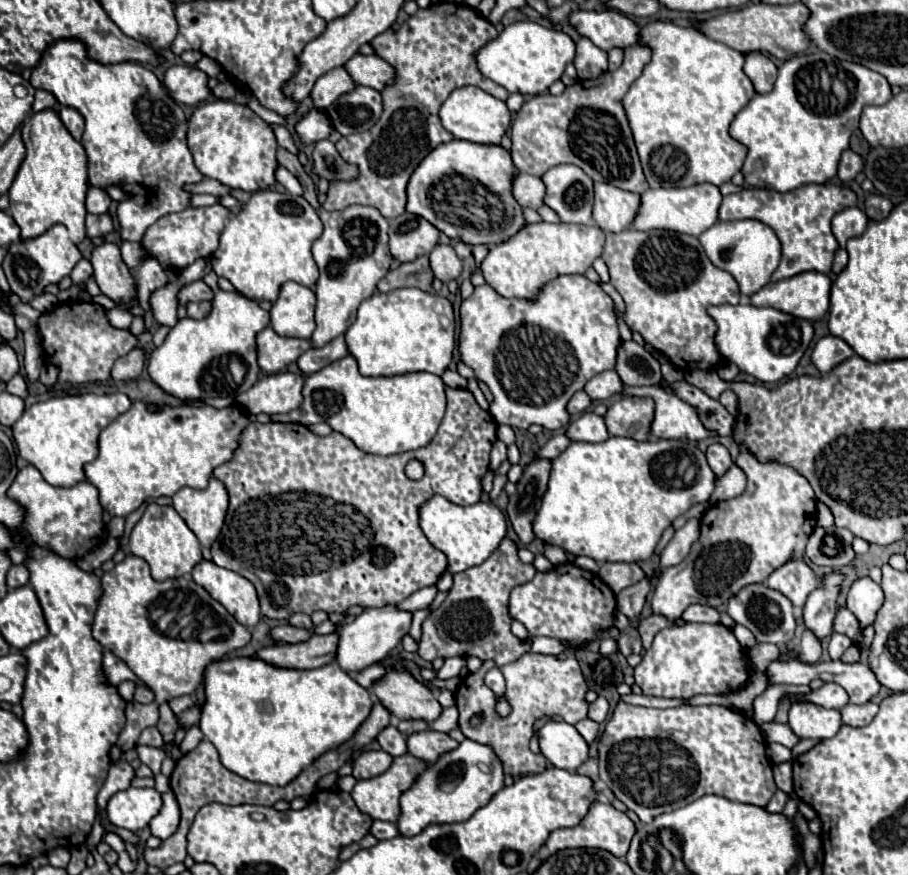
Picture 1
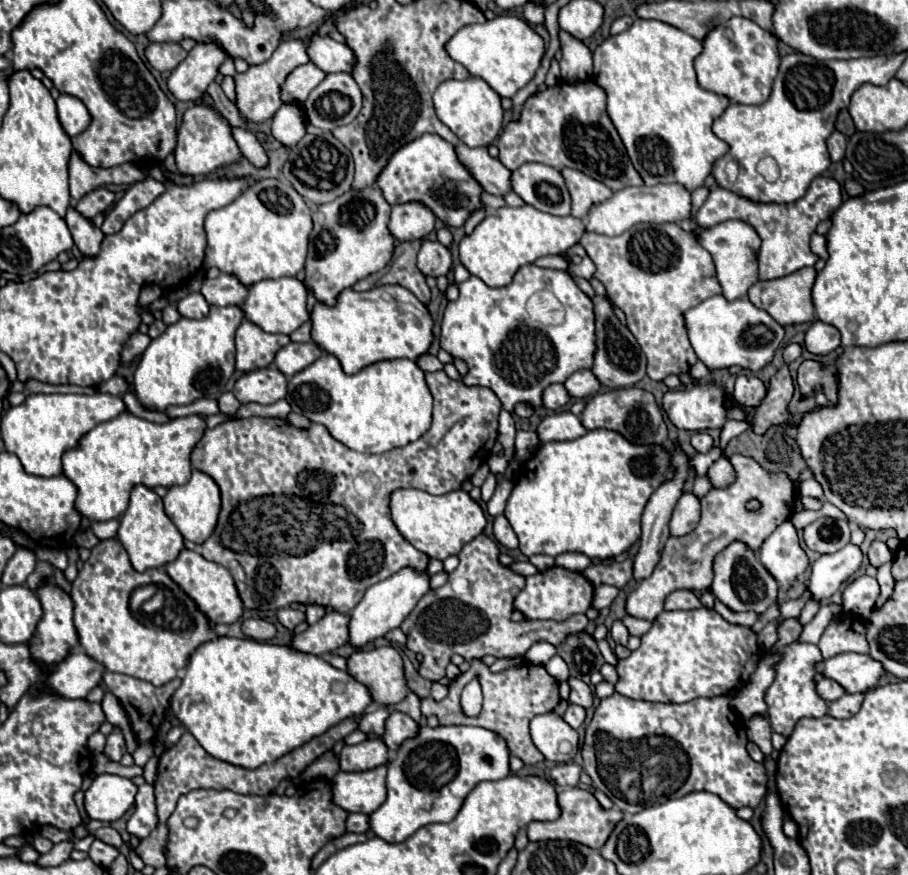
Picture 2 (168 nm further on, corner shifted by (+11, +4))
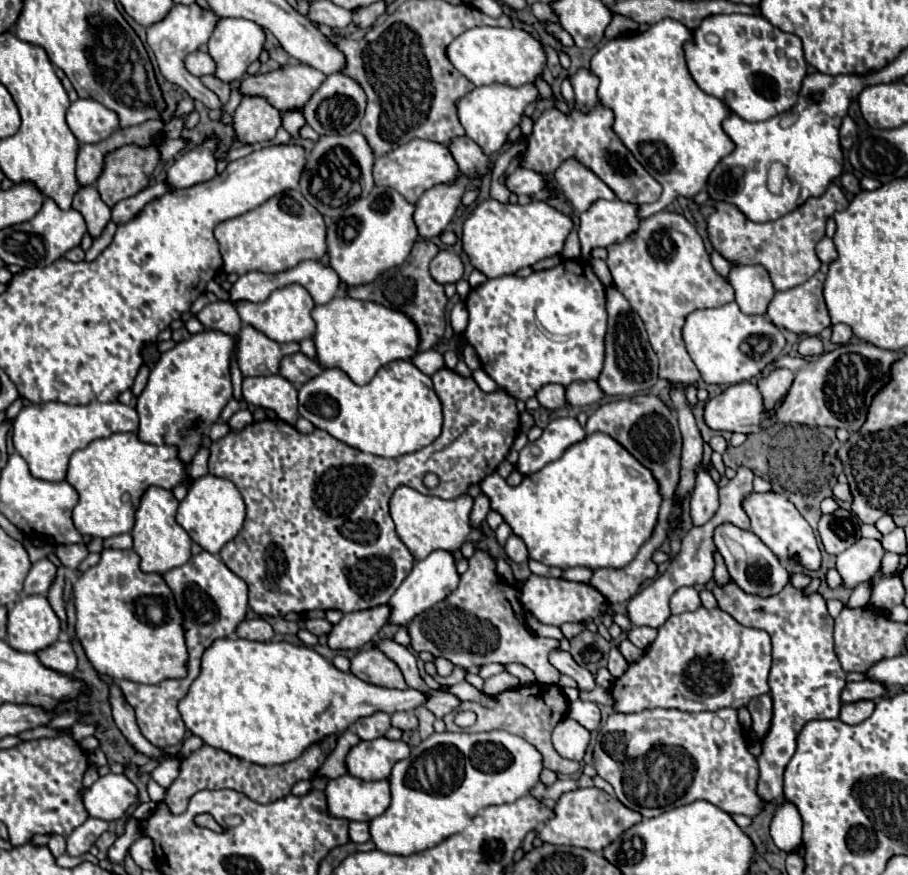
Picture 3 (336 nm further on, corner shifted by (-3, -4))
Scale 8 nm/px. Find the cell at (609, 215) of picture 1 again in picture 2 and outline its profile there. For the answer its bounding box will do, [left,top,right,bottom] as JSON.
[560,168,612,218]

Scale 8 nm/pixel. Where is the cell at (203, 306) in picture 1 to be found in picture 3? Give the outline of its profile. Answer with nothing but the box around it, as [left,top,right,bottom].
[196,300,242,336]

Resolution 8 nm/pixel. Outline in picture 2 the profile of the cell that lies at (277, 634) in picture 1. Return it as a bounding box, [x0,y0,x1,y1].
[242,618,276,640]

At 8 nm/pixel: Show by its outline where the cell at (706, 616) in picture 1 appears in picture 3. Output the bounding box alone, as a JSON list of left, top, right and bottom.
[670,588,702,614]

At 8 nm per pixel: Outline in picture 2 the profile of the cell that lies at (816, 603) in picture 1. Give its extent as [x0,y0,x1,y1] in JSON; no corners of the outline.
[806,544,862,602]

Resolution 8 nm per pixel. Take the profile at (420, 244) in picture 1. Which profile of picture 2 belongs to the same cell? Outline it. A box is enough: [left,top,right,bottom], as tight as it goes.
[390,202,436,240]

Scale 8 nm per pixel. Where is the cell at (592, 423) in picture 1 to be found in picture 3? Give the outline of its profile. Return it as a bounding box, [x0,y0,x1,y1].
[516,418,586,476]

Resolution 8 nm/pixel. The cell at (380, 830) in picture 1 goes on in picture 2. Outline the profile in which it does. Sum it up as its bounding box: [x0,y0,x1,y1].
[346,814,368,834]

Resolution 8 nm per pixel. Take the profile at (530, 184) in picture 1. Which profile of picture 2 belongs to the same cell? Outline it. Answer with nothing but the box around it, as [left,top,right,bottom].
[454,144,512,196]

